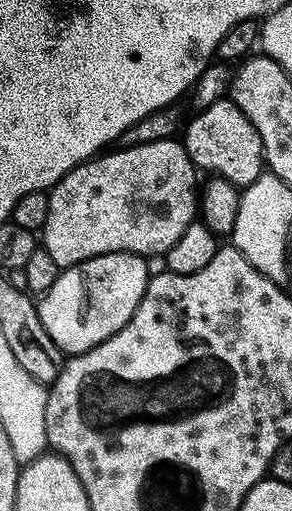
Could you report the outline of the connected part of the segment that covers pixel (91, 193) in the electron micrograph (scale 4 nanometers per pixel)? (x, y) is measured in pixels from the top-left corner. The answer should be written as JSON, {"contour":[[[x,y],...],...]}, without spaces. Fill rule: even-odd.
{"contour":[[[167,138],[119,149],[113,154],[104,152],[81,162],[48,190],[50,216],[46,216],[42,231],[42,248],[50,252],[54,264],[61,268],[77,266],[94,256],[110,252],[130,252],[145,256],[167,255],[168,249],[178,241],[178,236],[182,236],[182,232],[186,232],[186,228],[197,217],[198,171],[190,160],[183,141]]]}

